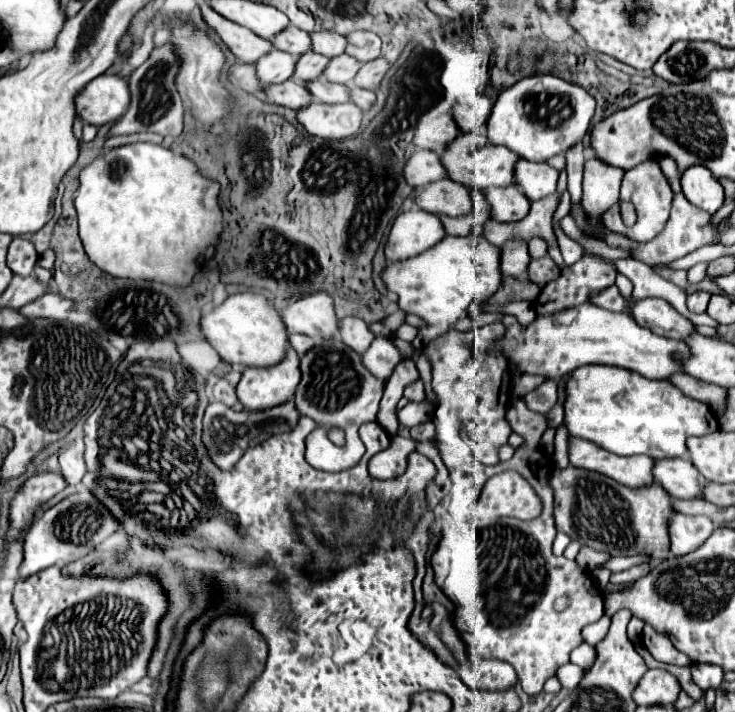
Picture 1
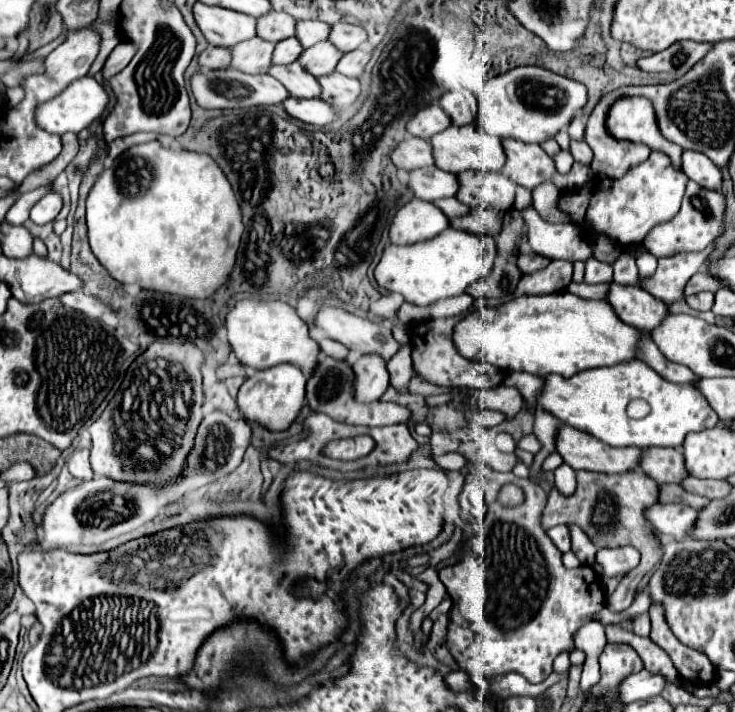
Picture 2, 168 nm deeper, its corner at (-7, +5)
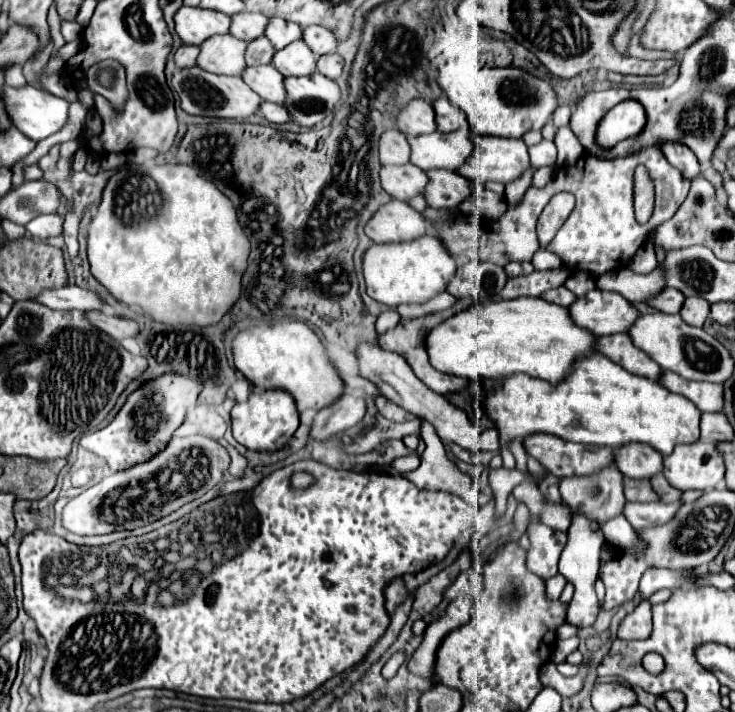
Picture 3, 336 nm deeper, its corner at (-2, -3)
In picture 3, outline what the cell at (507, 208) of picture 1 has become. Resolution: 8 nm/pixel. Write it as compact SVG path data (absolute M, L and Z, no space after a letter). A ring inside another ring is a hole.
M435 169L435 173L427 173L427 177L431 177L431 181L427 189L423 189L423 197L433 209L455 209L471 195L473 183L455 171Z

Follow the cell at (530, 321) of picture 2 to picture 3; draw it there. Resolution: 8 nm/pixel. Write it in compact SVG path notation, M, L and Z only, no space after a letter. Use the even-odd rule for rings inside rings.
M517 297L511 301L475 303L449 317L427 333L427 355L441 373L457 377L499 379L511 373L527 373L557 385L569 375L577 357L593 351L595 335L573 325L565 307L539 297Z

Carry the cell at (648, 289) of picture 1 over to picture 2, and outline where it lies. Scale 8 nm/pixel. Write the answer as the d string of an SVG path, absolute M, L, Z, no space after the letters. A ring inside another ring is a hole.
M644 253L644 255L636 257L636 267L638 267L640 279L650 279L656 273L658 259L650 253Z

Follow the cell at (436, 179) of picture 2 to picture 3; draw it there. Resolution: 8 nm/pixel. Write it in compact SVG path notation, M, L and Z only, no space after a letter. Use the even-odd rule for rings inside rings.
M383 165L381 167L383 189L399 201L409 201L413 195L421 195L427 185L427 175L415 165Z

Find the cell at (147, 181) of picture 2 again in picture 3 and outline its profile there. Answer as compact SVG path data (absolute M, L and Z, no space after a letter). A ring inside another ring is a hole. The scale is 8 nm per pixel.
M125 165L121 171L117 171L105 191L103 191L103 201L99 205L99 211L95 219L89 223L89 263L91 263L91 273L93 277L121 303L133 307L137 305L145 315L151 319L165 323L165 325L199 325L199 327L209 327L215 325L223 319L225 313L231 311L231 307L239 301L241 297L241 279L243 279L243 269L247 269L247 253L251 251L251 243L247 241L245 231L241 229L237 221L237 213L233 209L233 203L229 197L225 197L211 181L199 175L195 167L189 165Z

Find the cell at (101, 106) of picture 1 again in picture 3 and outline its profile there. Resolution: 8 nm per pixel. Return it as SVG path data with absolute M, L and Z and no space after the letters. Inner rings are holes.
M5 85L3 103L11 123L33 141L41 141L57 133L67 121L69 103L33 85Z

